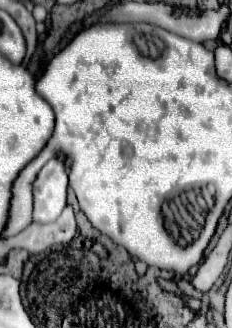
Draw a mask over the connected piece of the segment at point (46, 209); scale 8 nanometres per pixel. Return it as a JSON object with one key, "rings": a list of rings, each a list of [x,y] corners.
{"rings":[[[59,159],[43,165],[33,181],[33,221],[53,223],[67,205],[67,171]]]}

